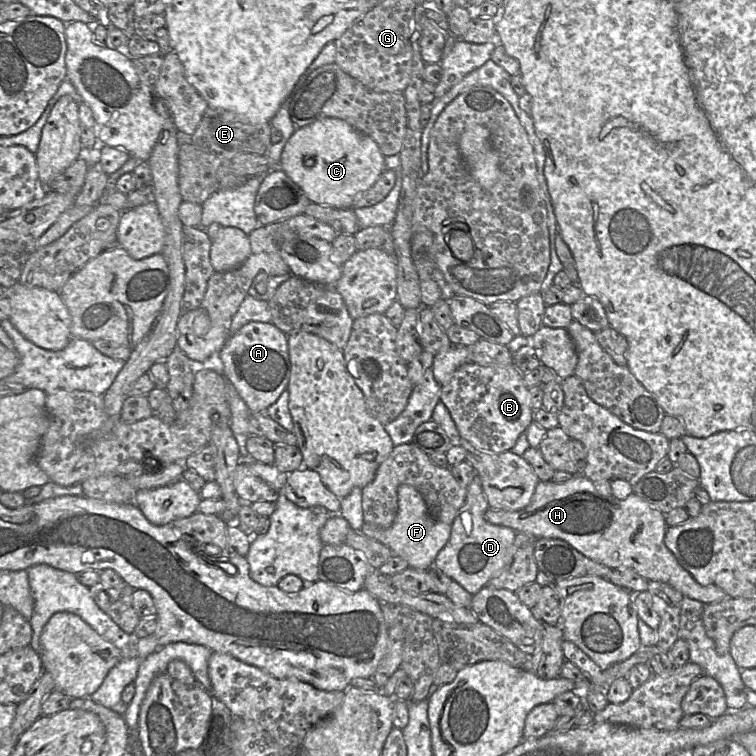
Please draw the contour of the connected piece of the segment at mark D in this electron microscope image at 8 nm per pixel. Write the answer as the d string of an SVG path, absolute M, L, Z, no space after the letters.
M476 474L467 486L465 502L451 524L450 537L433 563L472 595L488 585L490 579L504 568L509 567L514 555L514 538L517 532L513 528L488 522L485 519L488 508L488 501Z

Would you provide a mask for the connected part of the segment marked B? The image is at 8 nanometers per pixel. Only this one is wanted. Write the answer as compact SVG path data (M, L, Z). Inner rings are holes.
M468 362L461 365L448 383L442 385L441 399L456 424L459 436L474 447L487 452L511 450L519 435L526 431L534 420L534 409L530 405L528 388L524 385L523 375L514 364L508 366L488 365Z

